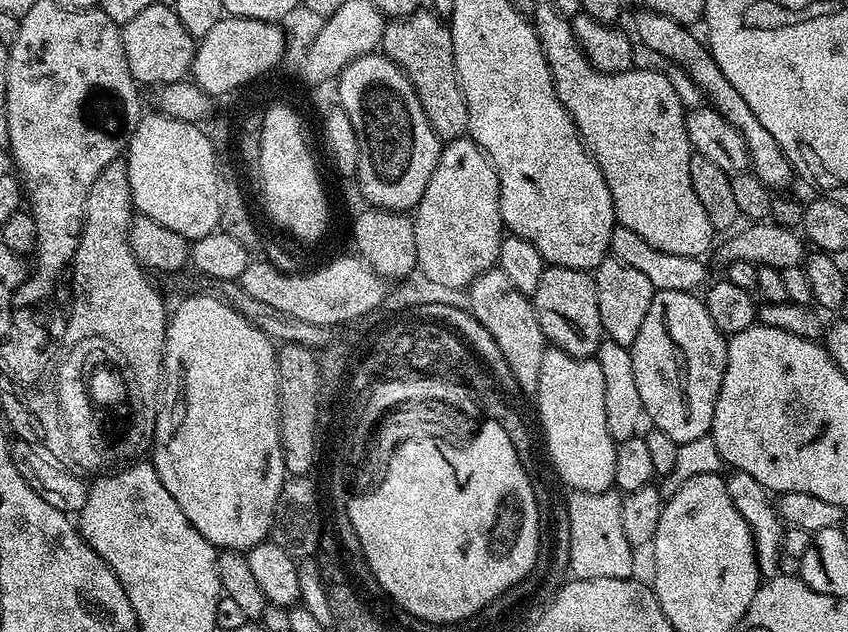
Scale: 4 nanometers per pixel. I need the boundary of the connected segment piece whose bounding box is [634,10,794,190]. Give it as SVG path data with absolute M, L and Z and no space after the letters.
M640 10L637 13L635 39L643 47L658 50L658 54L682 65L687 70L690 79L700 87L701 97L720 112L722 118L726 118L726 122L730 122L730 126L734 126L734 130L738 130L738 134L742 134L742 138L746 138L752 175L758 177L770 190L788 190L792 184L792 176L794 177L794 169L792 163L788 161L788 155L781 150L778 142L774 142L770 130L766 130L766 126L762 126L762 122L758 122L758 118L754 118L754 110L750 110L750 106L746 106L742 94L738 94L738 90L734 90L734 86L730 86L730 78L726 78L726 74L722 74L718 62L714 62L705 41L701 37L699 40L692 33L695 31L691 27L674 22L674 18L666 18L664 14L647 10Z

